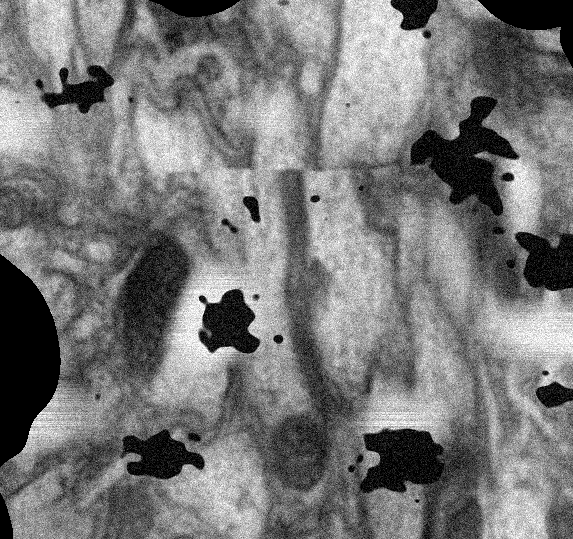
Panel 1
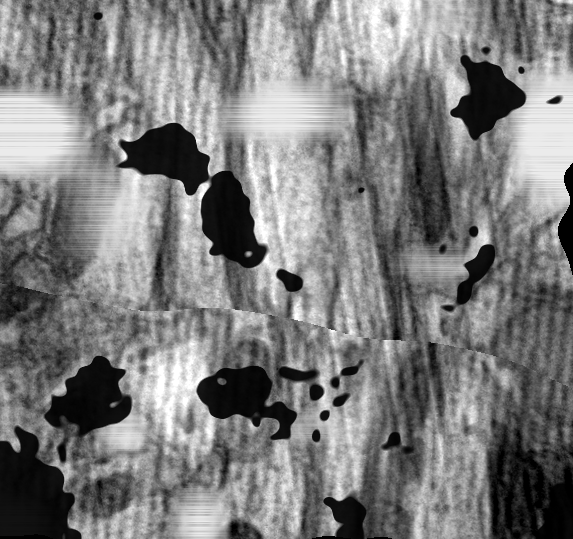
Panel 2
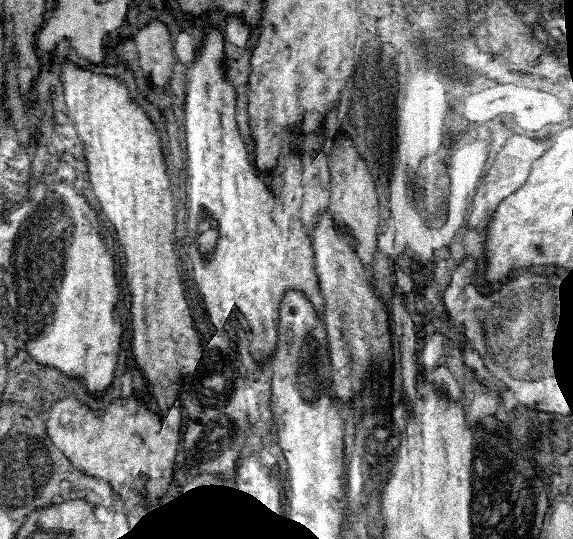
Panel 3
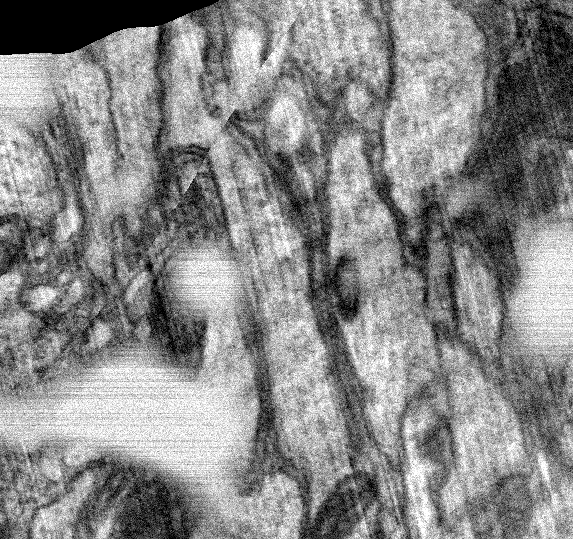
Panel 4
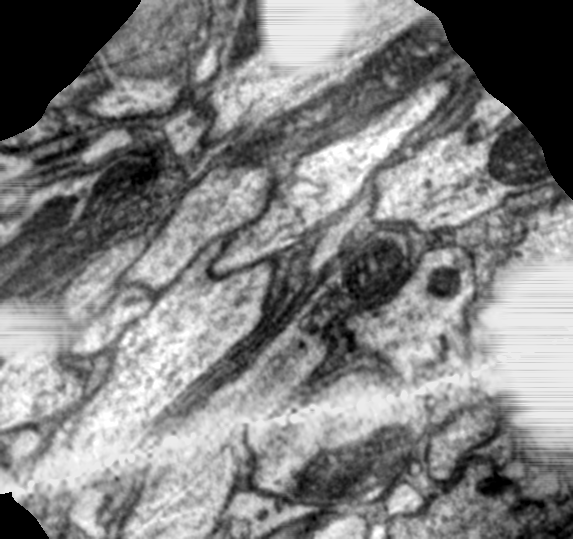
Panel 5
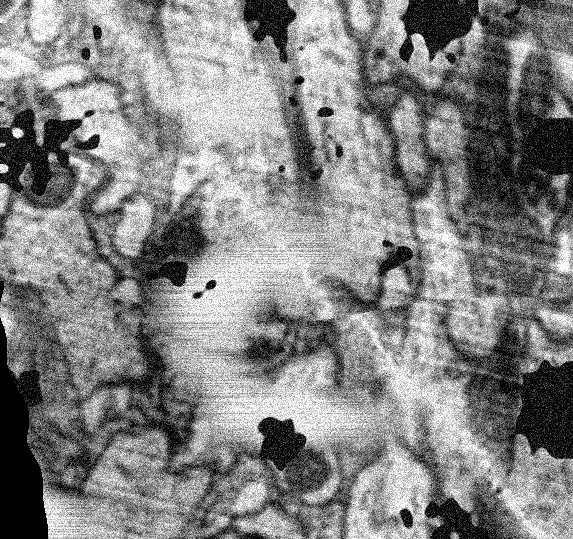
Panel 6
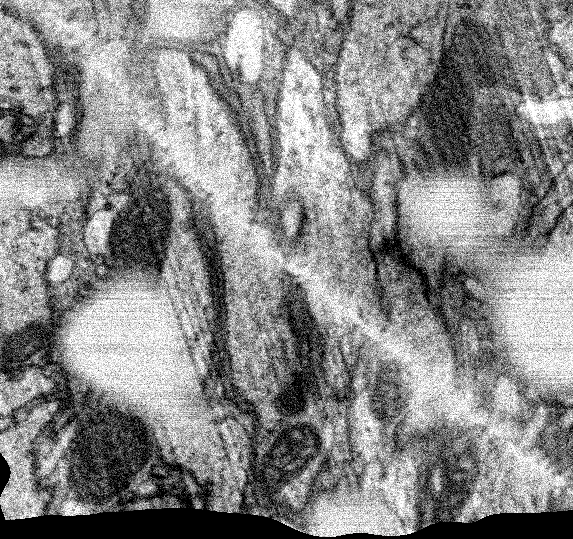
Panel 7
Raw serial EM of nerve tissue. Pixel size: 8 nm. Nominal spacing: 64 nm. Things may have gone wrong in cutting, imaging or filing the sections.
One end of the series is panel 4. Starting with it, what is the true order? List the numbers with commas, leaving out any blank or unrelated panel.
4, 7, 3, 1, 2, 5, 6

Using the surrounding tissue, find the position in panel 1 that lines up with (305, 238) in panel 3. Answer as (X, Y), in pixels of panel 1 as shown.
(397, 321)

